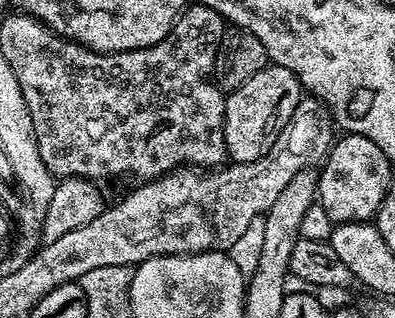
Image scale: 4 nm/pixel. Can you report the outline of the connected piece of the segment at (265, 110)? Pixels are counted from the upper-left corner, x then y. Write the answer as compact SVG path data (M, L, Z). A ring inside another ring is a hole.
M271 63L226 96L224 143L226 154L234 164L254 162L270 151L302 99L303 90L298 77L294 70Z

